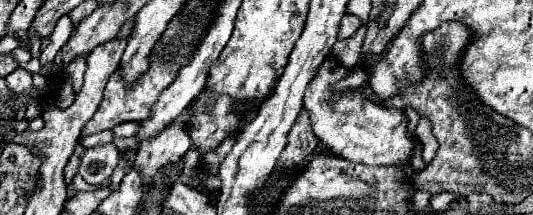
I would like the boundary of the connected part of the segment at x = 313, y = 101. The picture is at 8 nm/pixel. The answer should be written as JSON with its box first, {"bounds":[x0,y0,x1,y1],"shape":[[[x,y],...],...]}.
{"bounds":[304,58,418,168],"shape":[[[326,58],[318,68],[316,76],[308,84],[304,96],[304,108],[310,114],[312,130],[336,156],[342,156],[350,162],[366,166],[398,166],[404,168],[410,164],[418,136],[408,132],[408,118],[404,112],[378,106],[368,102],[364,90],[346,90],[340,94],[330,94],[330,86],[342,78],[350,76],[350,70],[340,68],[334,60]]]}

